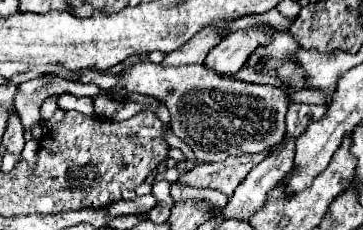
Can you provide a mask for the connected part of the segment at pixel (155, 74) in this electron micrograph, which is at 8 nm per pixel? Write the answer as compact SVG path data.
M151 61L125 67L123 79L113 89L119 87L161 99L171 113L169 125L173 133L193 149L199 163L261 153L279 145L285 137L285 115L291 99L279 87L221 77L203 65L163 67Z

